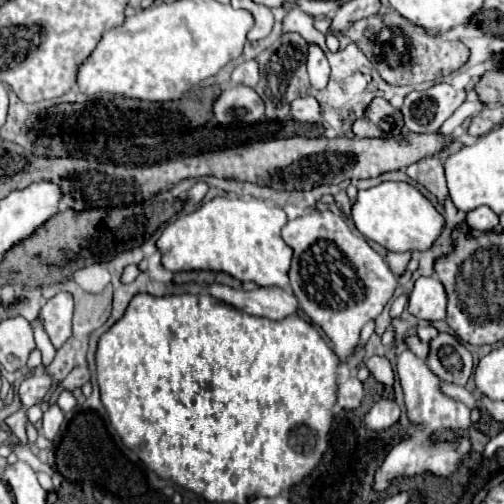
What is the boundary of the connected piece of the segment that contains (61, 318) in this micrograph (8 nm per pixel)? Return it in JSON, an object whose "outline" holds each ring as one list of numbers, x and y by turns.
{"outline":[[57,292,41,310,39,318,55,348,71,336,71,316,73,316,73,296,69,292]]}

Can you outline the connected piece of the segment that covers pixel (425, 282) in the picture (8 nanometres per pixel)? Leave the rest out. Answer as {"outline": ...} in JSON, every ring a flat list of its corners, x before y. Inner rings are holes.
{"outline":[[421,276,415,280,409,296,409,312,419,320,443,320,447,312,447,294,435,276]]}

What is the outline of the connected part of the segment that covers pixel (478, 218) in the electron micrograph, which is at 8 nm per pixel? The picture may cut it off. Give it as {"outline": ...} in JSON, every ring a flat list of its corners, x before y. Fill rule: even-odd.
{"outline":[[479,206,479,208,475,208,475,210,471,210,467,214,467,224,469,224,469,228,481,230,481,232,489,232,489,230,497,228,499,216,491,208]]}

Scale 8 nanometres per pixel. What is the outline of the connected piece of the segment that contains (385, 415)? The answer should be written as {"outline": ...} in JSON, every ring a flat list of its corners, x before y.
{"outline":[[382,397,379,402,375,402,373,408,367,412,365,424,367,424,371,430,385,430,385,428,391,428,395,422,399,422,399,416,401,416,401,410,399,410,397,402]]}

